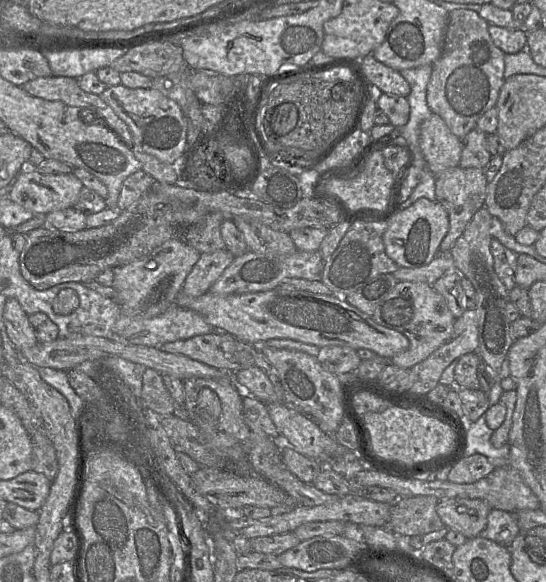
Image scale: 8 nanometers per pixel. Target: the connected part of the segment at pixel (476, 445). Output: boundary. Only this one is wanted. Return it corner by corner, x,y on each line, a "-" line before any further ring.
484,414
475,422
468,423
465,456
482,454
488,459
493,459
494,464
505,464
509,446
506,444
503,447
495,448
490,442
492,433
493,430
487,426

